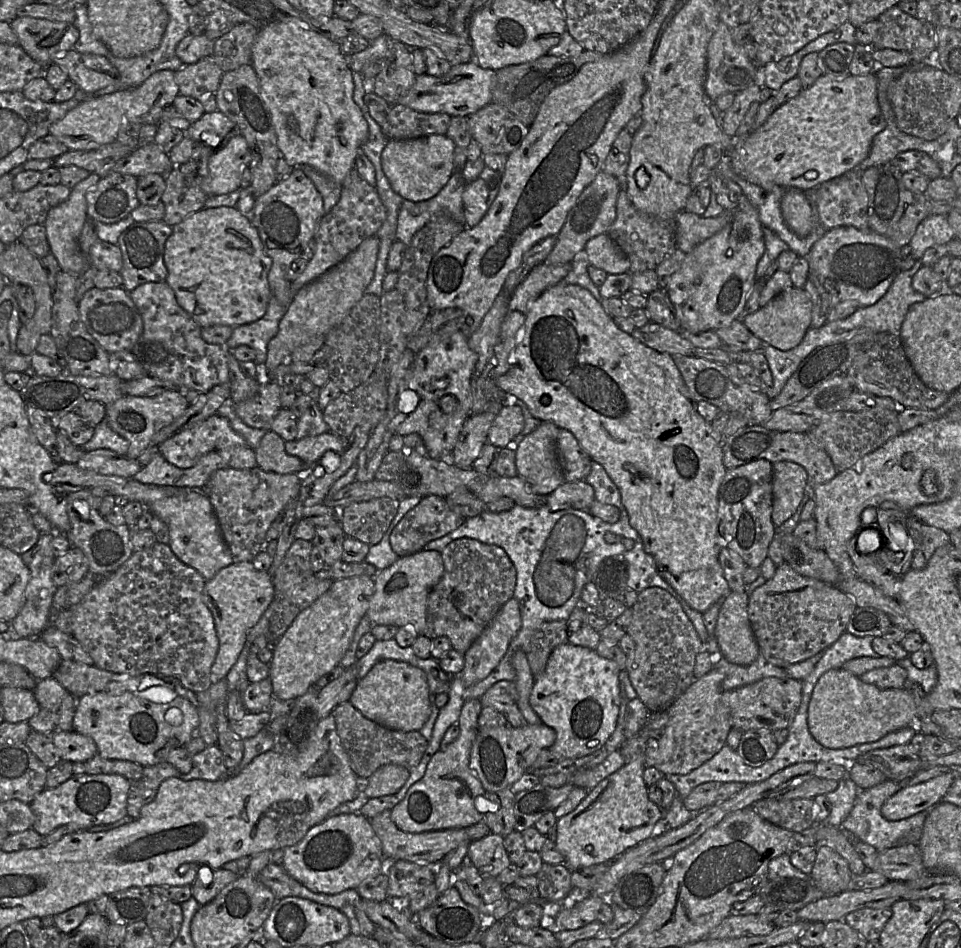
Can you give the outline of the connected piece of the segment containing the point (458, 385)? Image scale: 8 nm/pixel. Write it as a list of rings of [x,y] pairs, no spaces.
[[[461,331],[452,334],[434,334],[428,344],[416,354],[414,374],[408,384],[408,389],[418,395],[419,402],[411,413],[397,417],[394,434],[404,437],[417,433],[422,437],[430,458],[440,459],[444,454],[451,453],[465,421],[471,415],[471,378],[477,362],[478,355],[469,347],[467,337]]]

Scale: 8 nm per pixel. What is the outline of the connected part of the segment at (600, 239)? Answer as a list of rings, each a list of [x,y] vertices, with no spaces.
[[[607,233],[590,239],[584,251],[587,253],[590,265],[603,270],[608,275],[629,272],[629,259]]]

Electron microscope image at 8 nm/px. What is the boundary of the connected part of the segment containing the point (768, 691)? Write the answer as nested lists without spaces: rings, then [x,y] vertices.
[[[769,677],[734,690],[724,691],[722,701],[730,709],[732,729],[743,733],[761,728],[772,732],[788,729],[794,721],[802,700],[802,685],[802,681],[791,677]]]

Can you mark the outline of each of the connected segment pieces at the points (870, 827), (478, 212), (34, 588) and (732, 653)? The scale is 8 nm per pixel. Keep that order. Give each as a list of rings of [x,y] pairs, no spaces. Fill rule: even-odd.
[[[886,780],[874,787],[860,790],[855,804],[848,817],[842,823],[841,828],[851,831],[857,836],[858,840],[873,846],[879,852],[902,844],[919,842],[925,820],[930,810],[935,806],[899,821],[887,820],[881,813],[884,803],[902,788],[902,784],[892,780]]]
[[[485,166],[479,177],[465,186],[462,201],[466,227],[472,228],[483,219],[499,192],[501,177]]]
[[[55,532],[41,534],[35,546],[20,555],[22,561],[30,571],[29,582],[25,589],[25,604],[18,615],[11,621],[10,627],[21,638],[37,638],[50,626],[50,610],[53,596],[57,589],[51,577],[53,562],[56,558],[51,549],[51,540],[54,535]]]
[[[730,592],[721,604],[714,637],[729,663],[746,666],[760,654],[759,645],[748,617],[747,592]]]

